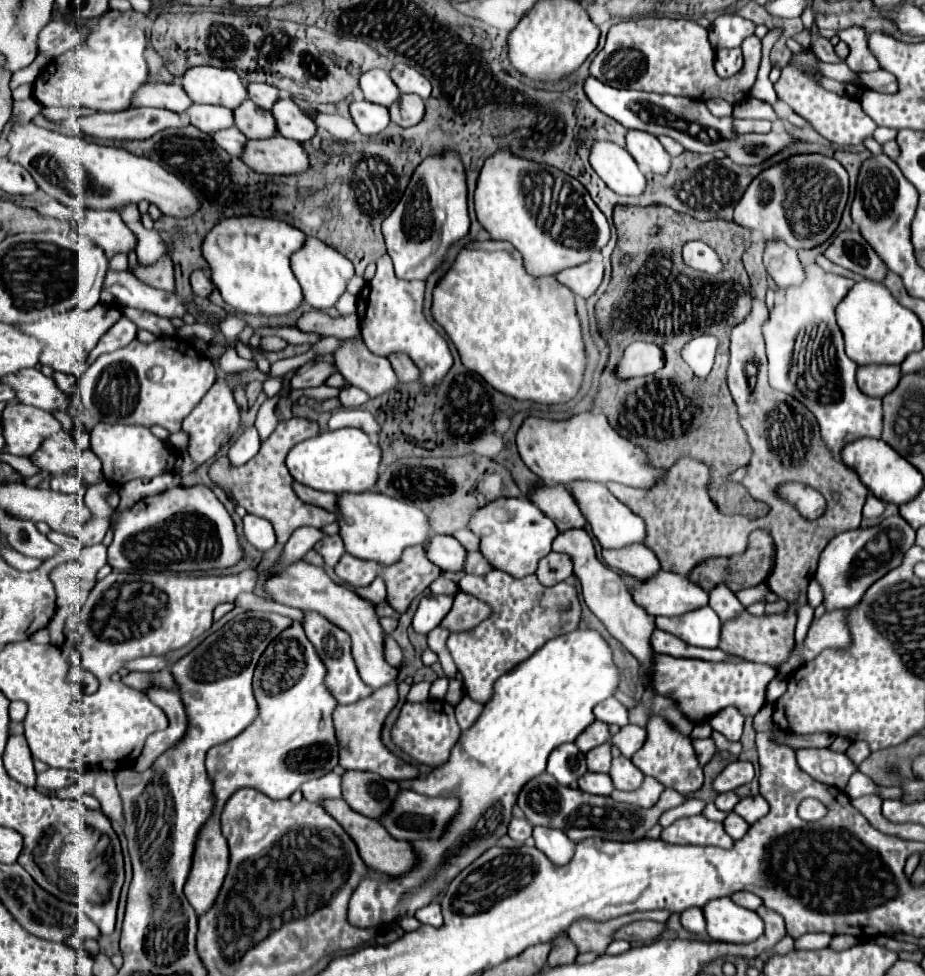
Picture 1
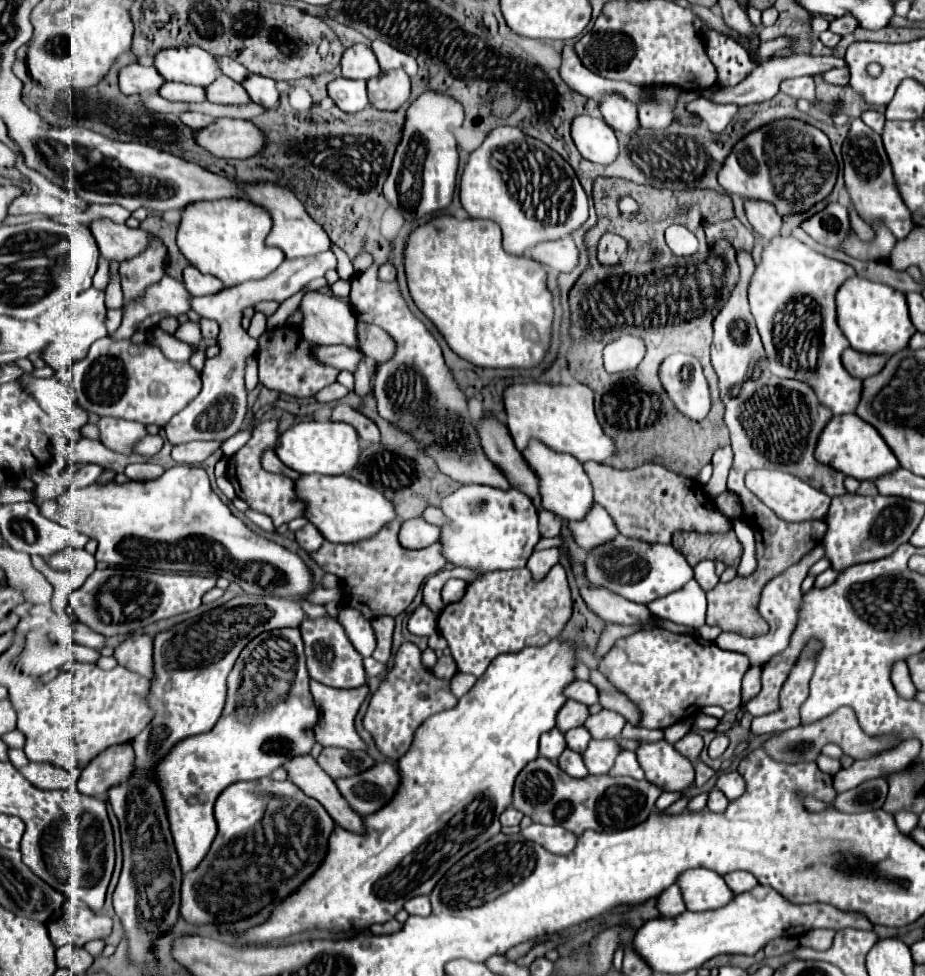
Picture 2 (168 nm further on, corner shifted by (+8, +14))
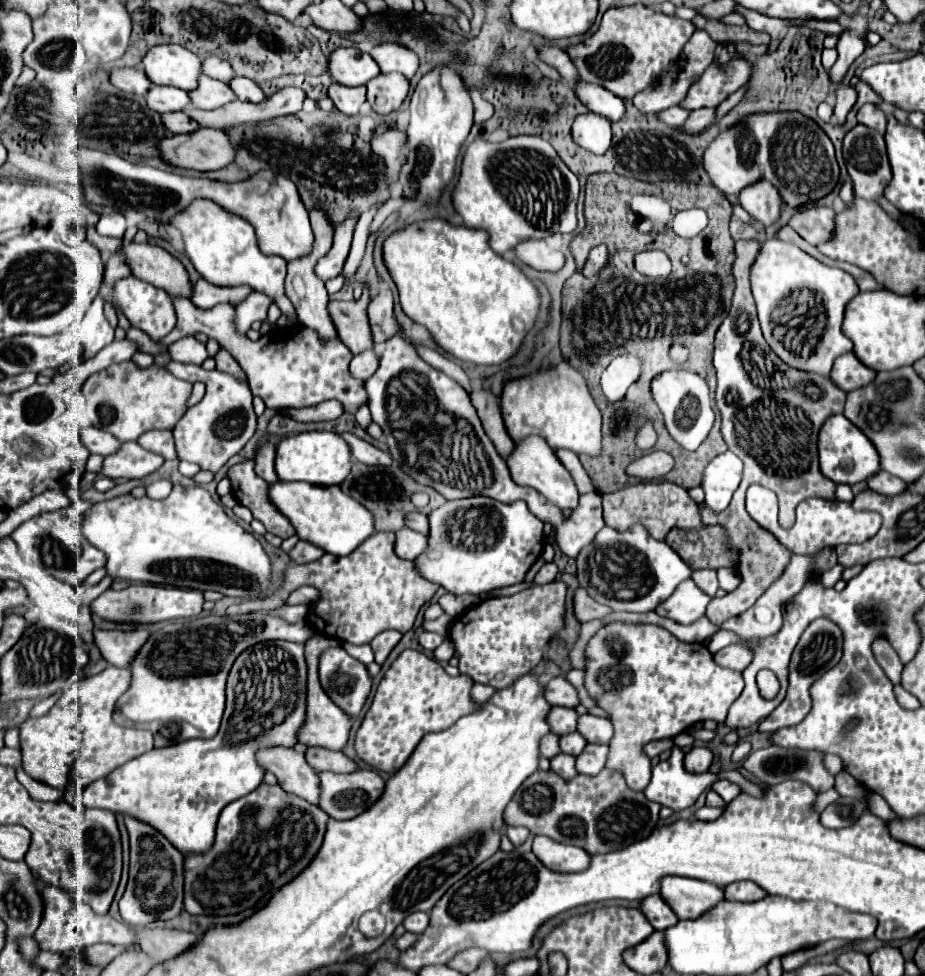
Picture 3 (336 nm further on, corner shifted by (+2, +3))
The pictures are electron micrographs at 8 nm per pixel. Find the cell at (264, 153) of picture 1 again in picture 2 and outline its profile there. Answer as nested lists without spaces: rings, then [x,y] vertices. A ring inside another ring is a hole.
[[[216,119],[206,129],[194,131],[202,149],[220,159],[246,159],[262,151],[264,133],[242,119]]]

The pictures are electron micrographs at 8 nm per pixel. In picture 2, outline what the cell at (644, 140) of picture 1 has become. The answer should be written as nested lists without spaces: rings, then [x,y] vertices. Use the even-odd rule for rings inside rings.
[[[610,93],[610,97],[598,97],[598,111],[614,131],[630,135],[640,127],[634,105],[630,105],[626,97],[616,97],[616,93]]]

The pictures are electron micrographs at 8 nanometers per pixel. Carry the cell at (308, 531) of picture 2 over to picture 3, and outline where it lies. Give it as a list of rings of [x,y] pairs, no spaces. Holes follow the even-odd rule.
[[[300,540],[288,554],[290,554],[294,564],[306,564],[306,562],[314,562],[314,560],[322,558],[324,552],[318,546],[314,546],[314,544],[306,542],[306,540]]]

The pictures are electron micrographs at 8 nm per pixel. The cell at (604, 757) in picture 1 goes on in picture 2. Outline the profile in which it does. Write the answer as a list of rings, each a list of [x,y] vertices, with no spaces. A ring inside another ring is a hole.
[[[584,727],[570,729],[570,731],[566,731],[566,733],[564,733],[564,737],[566,737],[566,745],[568,745],[570,749],[578,751],[578,753],[584,753],[584,751],[586,751],[588,741],[592,739],[592,737],[590,737],[590,733],[588,733]]]

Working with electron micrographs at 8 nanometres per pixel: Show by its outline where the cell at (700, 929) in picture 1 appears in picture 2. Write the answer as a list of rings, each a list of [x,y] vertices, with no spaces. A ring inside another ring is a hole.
[[[670,885],[670,889],[664,889],[662,897],[658,897],[656,901],[656,907],[662,917],[676,917],[682,911],[686,911],[678,885]]]

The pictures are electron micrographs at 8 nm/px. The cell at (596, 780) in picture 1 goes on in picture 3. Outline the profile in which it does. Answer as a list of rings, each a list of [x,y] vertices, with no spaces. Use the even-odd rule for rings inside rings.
[[[562,754],[562,756],[554,756],[550,760],[552,764],[552,770],[558,772],[564,780],[572,780],[578,776],[578,770],[576,770],[576,758],[574,756],[568,756],[568,754]]]

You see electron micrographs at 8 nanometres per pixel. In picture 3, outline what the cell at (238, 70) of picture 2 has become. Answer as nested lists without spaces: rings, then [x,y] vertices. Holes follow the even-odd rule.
[[[210,56],[204,60],[204,74],[214,80],[222,80],[222,82],[230,82],[236,76],[232,66],[226,60],[216,58],[216,56]]]

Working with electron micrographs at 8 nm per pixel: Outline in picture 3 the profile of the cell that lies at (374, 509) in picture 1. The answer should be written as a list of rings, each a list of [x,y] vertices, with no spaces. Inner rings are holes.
[[[276,482],[270,486],[270,500],[274,500],[274,504],[280,506],[280,510],[284,510],[284,516],[292,520],[292,526],[296,528],[296,534],[302,540],[312,542],[314,546],[334,556],[348,556],[376,532],[374,514],[364,504],[342,492],[340,486],[312,486],[308,482]]]

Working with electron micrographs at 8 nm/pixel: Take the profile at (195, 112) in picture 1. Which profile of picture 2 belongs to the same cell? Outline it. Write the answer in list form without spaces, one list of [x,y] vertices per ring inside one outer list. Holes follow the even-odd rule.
[[[166,81],[158,89],[158,95],[166,97],[168,101],[206,101],[202,87],[186,85],[186,83],[172,83],[172,81]]]

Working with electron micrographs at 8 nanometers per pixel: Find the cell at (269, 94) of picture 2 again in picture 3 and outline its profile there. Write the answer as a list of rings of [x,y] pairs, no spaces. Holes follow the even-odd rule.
[[[234,78],[230,82],[230,88],[236,92],[236,96],[244,102],[264,102],[266,94],[262,92],[262,88],[248,78]]]

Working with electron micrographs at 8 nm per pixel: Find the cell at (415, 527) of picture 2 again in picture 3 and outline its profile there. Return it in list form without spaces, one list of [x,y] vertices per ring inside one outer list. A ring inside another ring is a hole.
[[[402,528],[400,532],[396,532],[396,538],[396,554],[404,560],[416,560],[428,548],[428,536],[410,528]]]

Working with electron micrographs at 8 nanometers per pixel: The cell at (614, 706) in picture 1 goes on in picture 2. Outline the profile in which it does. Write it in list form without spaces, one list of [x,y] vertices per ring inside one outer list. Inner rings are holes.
[[[572,681],[570,685],[566,685],[566,697],[568,699],[574,699],[574,701],[580,701],[584,705],[592,705],[592,703],[598,703],[598,691],[592,683],[588,681]]]

